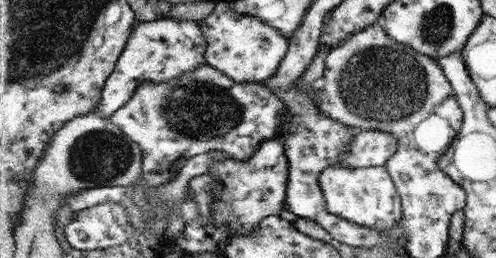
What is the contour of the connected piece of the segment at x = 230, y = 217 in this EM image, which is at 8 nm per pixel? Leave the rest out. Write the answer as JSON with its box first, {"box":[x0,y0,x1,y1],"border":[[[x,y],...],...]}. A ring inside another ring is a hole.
{"box":[210,139,289,236],"border":[[[278,139],[266,140],[257,154],[248,161],[223,153],[223,160],[214,165],[210,174],[216,176],[225,188],[218,192],[218,203],[214,207],[215,222],[223,227],[231,227],[238,236],[252,235],[266,217],[279,216],[289,185],[289,157]]]}

